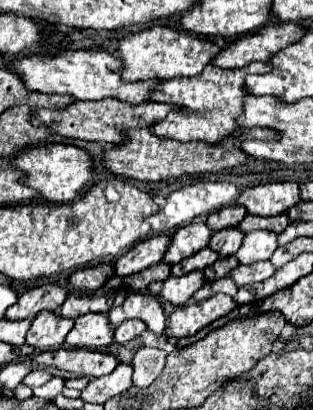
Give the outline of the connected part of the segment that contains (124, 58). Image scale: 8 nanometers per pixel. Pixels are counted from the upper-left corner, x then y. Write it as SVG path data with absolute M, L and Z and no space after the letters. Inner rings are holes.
M153 25L149 29L143 29L139 33L129 33L123 37L117 45L117 59L121 65L121 79L125 83L133 81L145 81L145 79L175 79L175 77L191 77L199 75L203 67L221 51L215 43L207 39L193 37L183 31L175 31L169 27Z

